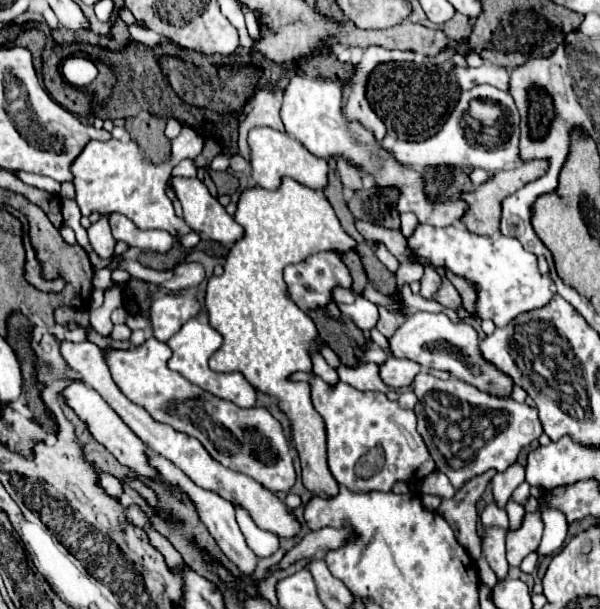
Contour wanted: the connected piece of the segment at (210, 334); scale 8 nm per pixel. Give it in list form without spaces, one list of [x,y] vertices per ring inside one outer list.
[[[190,318],[166,344],[172,348],[172,358],[168,360],[170,370],[182,374],[188,382],[200,386],[212,396],[228,400],[240,408],[252,408],[256,404],[256,390],[240,372],[214,372],[208,366],[210,354],[222,346],[222,336],[210,326],[210,322],[206,322],[204,318]]]

